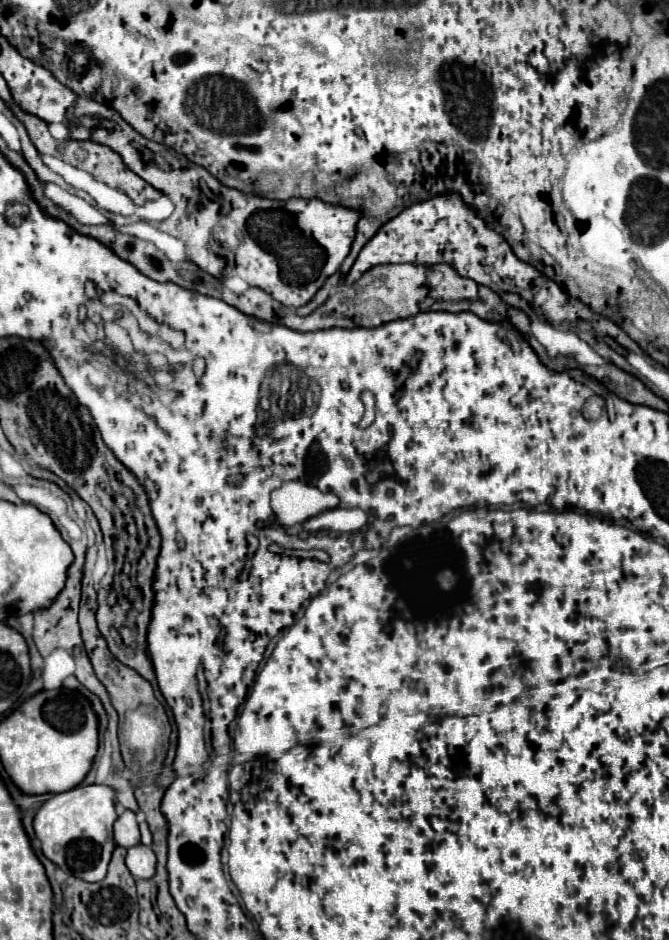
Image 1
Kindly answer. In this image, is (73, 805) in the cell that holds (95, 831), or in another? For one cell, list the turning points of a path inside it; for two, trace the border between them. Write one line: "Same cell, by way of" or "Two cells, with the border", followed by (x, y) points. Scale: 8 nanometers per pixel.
Same cell, by way of (86, 815)

